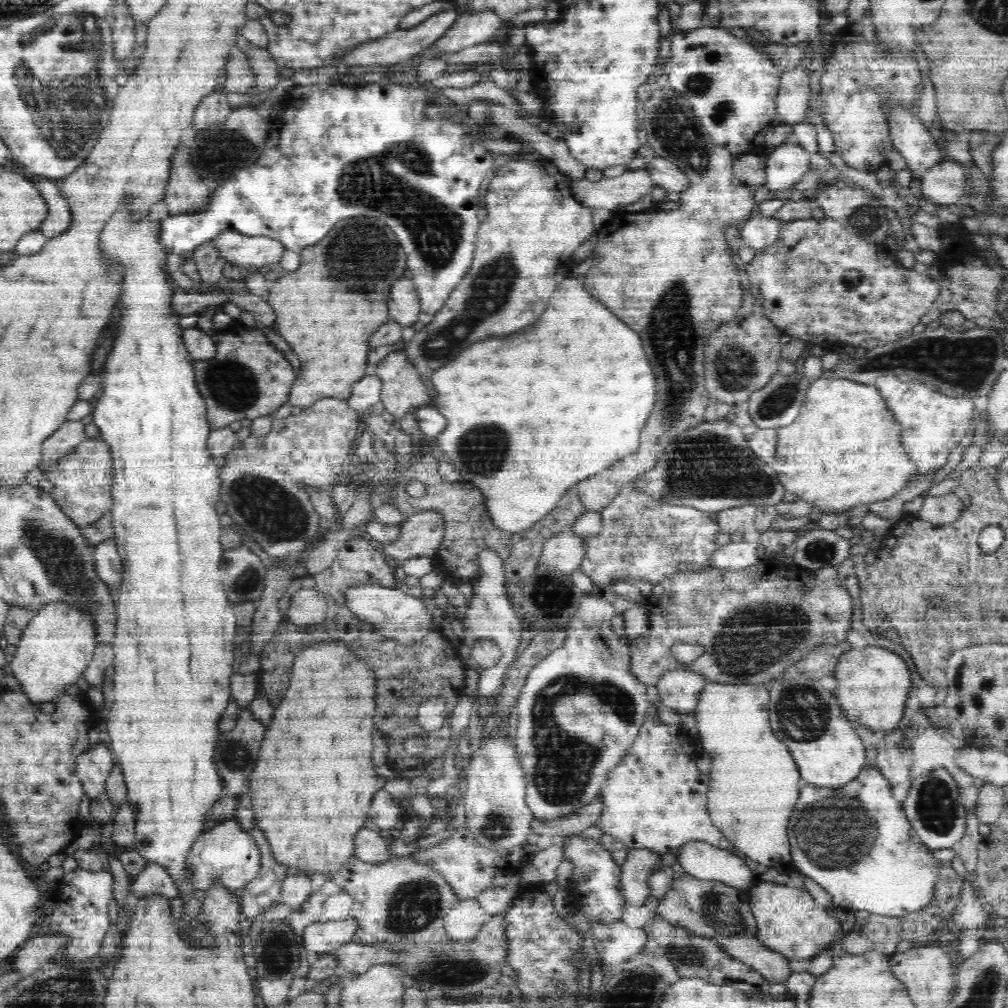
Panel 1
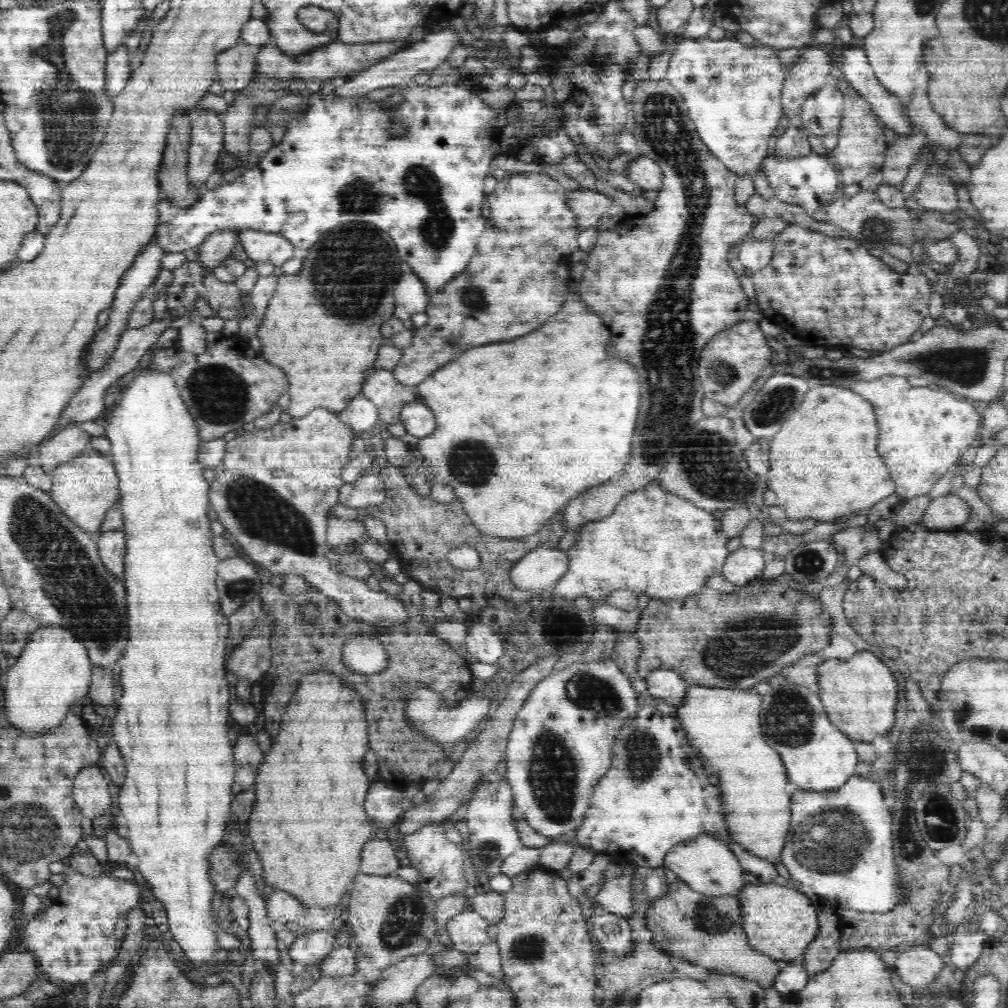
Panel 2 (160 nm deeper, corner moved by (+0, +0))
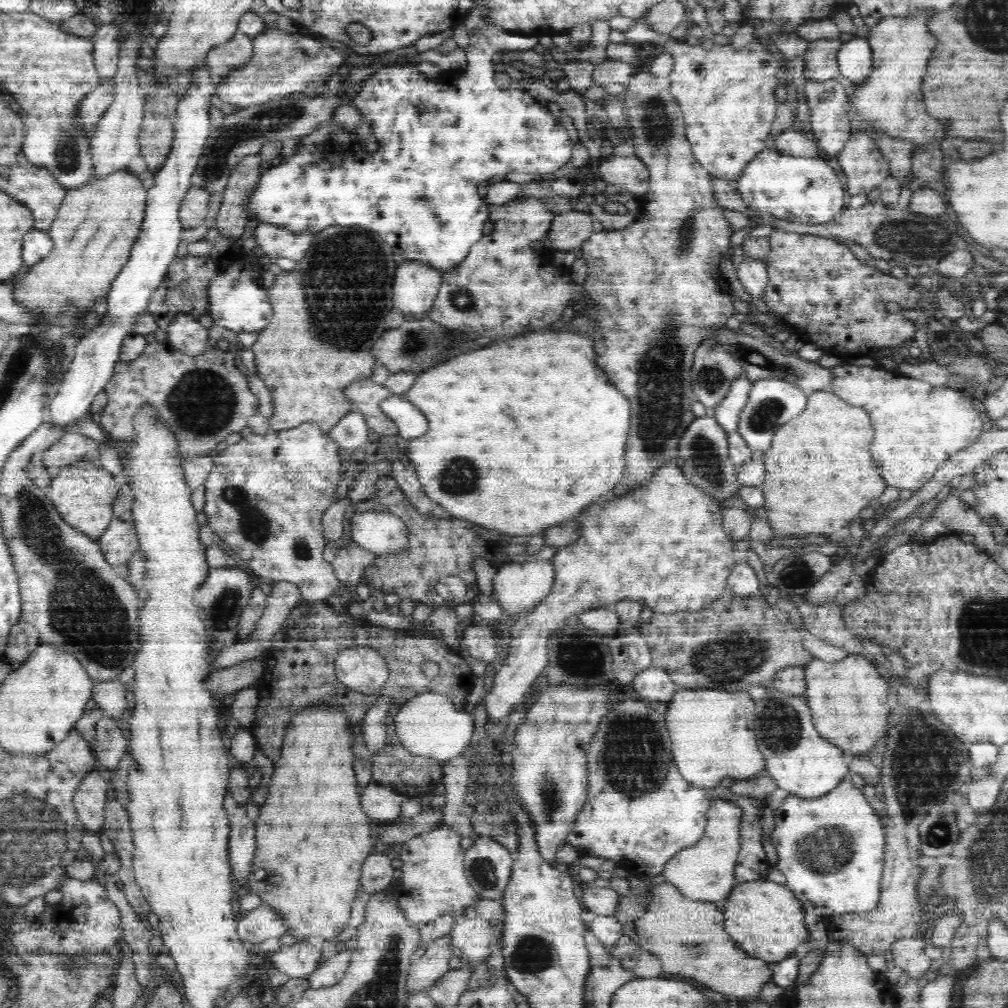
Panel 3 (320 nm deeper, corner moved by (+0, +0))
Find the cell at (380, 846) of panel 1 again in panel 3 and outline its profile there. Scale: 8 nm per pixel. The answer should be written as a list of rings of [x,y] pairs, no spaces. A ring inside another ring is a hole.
[[[372,852],[360,869],[360,884],[362,891],[384,890],[384,886],[394,883],[394,868],[391,859],[386,854]]]

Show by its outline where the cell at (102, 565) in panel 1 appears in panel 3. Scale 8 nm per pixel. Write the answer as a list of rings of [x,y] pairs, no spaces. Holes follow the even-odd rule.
[[[116,517],[99,536],[98,543],[104,558],[113,567],[127,564],[139,550],[133,524]]]

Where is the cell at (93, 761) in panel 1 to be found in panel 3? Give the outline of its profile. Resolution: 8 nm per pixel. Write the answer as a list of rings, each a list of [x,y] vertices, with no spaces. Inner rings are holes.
[[[98,767],[89,771],[74,794],[73,803],[84,829],[99,833],[105,822],[105,810],[111,794],[111,784],[98,773]]]

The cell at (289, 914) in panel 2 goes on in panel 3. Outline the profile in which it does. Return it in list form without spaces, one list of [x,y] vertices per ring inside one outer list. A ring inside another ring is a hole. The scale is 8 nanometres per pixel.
[[[263,904],[259,908],[243,912],[241,919],[237,921],[237,934],[247,946],[286,935],[287,928],[283,914],[279,914],[274,907]]]

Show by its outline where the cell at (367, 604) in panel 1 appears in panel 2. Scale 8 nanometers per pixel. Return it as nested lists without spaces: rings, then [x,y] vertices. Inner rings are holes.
[[[316,407],[314,410],[305,414],[302,418],[292,418],[291,423],[276,423],[272,428],[269,429],[254,429],[248,431],[240,436],[235,437],[226,444],[226,454],[221,460],[221,463],[217,465],[215,469],[215,476],[211,482],[211,503],[212,510],[216,512],[218,522],[221,522],[227,532],[230,532],[234,538],[236,538],[238,544],[241,546],[245,554],[250,556],[250,560],[253,560],[258,566],[262,566],[264,570],[272,572],[276,575],[276,581],[286,574],[295,574],[296,576],[302,576],[304,580],[309,584],[311,588],[316,591],[322,591],[328,595],[332,600],[336,601],[342,612],[348,616],[351,620],[360,621],[363,624],[369,626],[392,626],[392,624],[398,624],[402,620],[408,618],[406,614],[406,608],[400,600],[394,600],[392,596],[388,596],[388,593],[376,592],[376,590],[370,590],[368,583],[362,579],[351,577],[348,575],[336,575],[335,570],[332,570],[332,563],[328,557],[326,557],[325,544],[327,539],[327,528],[328,523],[326,522],[326,516],[328,510],[338,504],[339,502],[339,490],[340,487],[345,483],[341,477],[341,470],[344,464],[346,464],[353,456],[355,447],[352,445],[354,437],[354,429],[347,426],[346,422],[340,419],[338,411],[330,411],[328,407]]]

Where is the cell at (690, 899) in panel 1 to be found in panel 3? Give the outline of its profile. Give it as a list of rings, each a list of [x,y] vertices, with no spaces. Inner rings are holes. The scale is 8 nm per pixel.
[[[669,882],[658,884],[658,885],[651,885],[649,890],[649,897],[647,898],[647,905],[645,906],[645,911],[642,916],[638,917],[638,920],[634,923],[635,932],[637,934],[637,944],[640,948],[646,950],[646,952],[650,952],[650,954],[654,954],[658,960],[660,960],[663,972],[668,974],[668,976],[678,976],[689,978],[692,981],[699,982],[704,988],[708,990],[713,990],[714,992],[719,992],[724,996],[733,996],[734,1000],[738,1003],[744,1002],[758,1002],[760,1001],[758,992],[759,990],[766,984],[767,982],[771,981],[772,978],[772,967],[770,967],[770,963],[764,962],[763,959],[756,959],[752,958],[751,955],[747,954],[742,947],[738,945],[738,943],[727,933],[726,926],[722,926],[722,922],[724,922],[724,917],[722,916],[722,910],[718,910],[712,902],[704,902],[698,901],[695,899],[686,898],[673,884]]]

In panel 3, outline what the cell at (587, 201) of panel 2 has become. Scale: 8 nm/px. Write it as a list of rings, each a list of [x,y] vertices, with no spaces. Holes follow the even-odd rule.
[[[570,210],[555,218],[553,228],[545,239],[552,250],[572,251],[580,247],[598,228],[591,213]]]

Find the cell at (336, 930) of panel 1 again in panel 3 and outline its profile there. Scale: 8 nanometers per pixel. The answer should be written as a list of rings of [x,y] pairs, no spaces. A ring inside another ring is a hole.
[[[307,941],[282,946],[272,955],[271,963],[278,972],[294,979],[304,978],[314,972],[322,960],[320,949]]]

